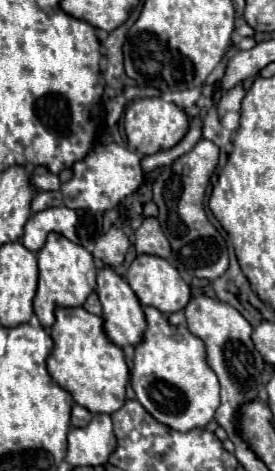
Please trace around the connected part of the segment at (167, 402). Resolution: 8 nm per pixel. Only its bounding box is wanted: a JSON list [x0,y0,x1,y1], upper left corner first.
[132,307,220,431]

